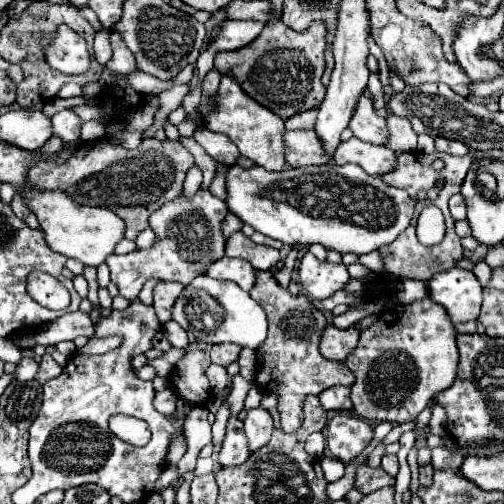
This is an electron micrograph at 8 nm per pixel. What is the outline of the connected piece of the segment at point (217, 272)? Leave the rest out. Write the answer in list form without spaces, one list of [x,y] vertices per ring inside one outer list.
[[[223,257],[215,263],[211,263],[205,275],[213,277],[213,279],[235,281],[243,291],[249,291],[253,287],[253,279],[255,279],[255,271],[245,259],[231,259],[231,257]]]

